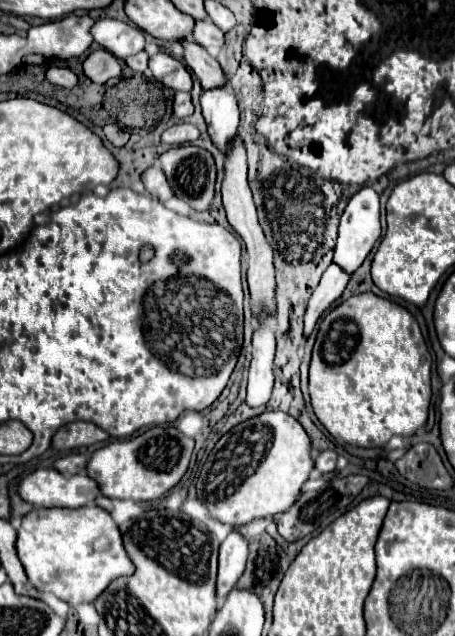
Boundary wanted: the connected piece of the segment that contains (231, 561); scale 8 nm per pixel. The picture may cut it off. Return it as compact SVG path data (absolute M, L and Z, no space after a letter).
M230 532L228 538L220 544L218 578L216 578L218 604L222 604L228 592L236 586L240 574L244 572L246 556L248 556L248 542L238 532Z

